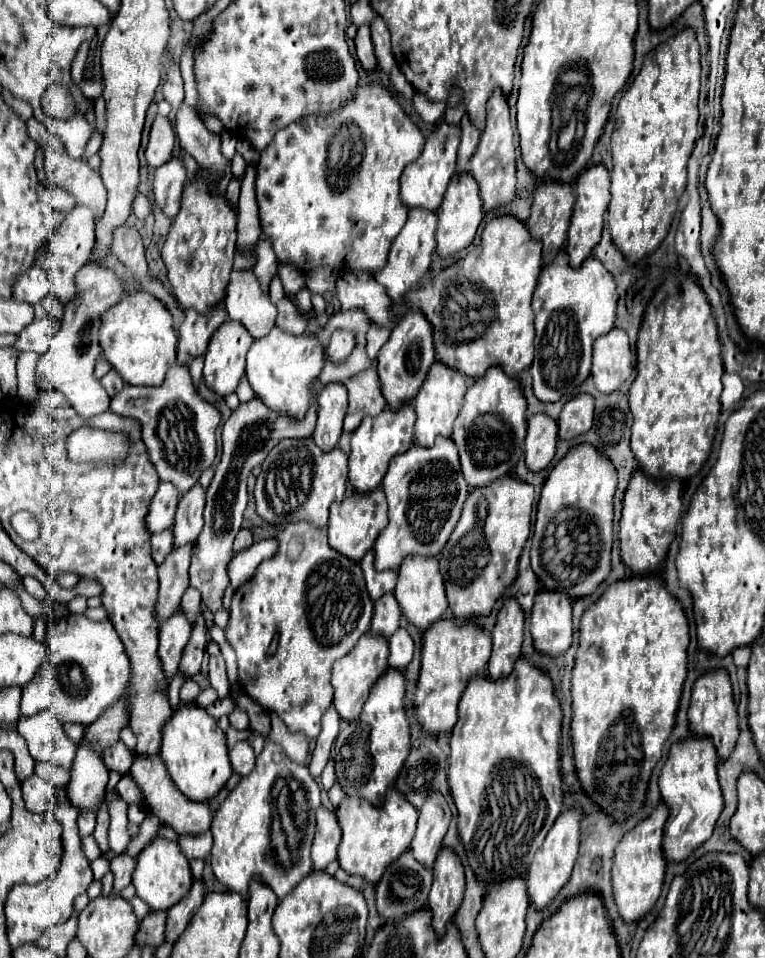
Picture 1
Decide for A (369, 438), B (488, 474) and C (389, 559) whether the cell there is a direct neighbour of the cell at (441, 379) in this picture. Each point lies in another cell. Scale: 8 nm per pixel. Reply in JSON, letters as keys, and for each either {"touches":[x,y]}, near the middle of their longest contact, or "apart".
{"A":{"touches":[414,423]},"B":{"touches":[459,412]},"C":{"touches":[433,442]}}

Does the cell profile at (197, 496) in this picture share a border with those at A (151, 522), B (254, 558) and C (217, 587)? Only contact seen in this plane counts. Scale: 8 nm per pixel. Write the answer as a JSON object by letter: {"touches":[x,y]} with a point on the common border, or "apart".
{"A":{"touches":[175,512]},"B":"apart","C":{"touches":[202,516]}}

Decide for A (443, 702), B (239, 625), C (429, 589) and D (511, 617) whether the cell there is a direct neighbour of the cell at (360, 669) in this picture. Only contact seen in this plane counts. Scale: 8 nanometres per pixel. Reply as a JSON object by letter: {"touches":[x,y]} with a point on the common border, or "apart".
{"A":"apart","B":{"touches":[339,658]},"C":"apart","D":"apart"}

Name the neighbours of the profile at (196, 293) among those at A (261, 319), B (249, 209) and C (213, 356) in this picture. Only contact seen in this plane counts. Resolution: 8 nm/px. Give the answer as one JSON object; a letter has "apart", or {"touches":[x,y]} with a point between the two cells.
{"A":{"touches":[227,286]},"B":{"touches":[235,228]},"C":"apart"}

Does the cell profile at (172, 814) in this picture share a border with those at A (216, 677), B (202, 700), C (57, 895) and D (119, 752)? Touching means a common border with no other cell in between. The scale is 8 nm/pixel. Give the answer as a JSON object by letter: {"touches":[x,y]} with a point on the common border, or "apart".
{"A":"apart","B":"apart","C":"apart","D":{"touches":[132,763]}}

